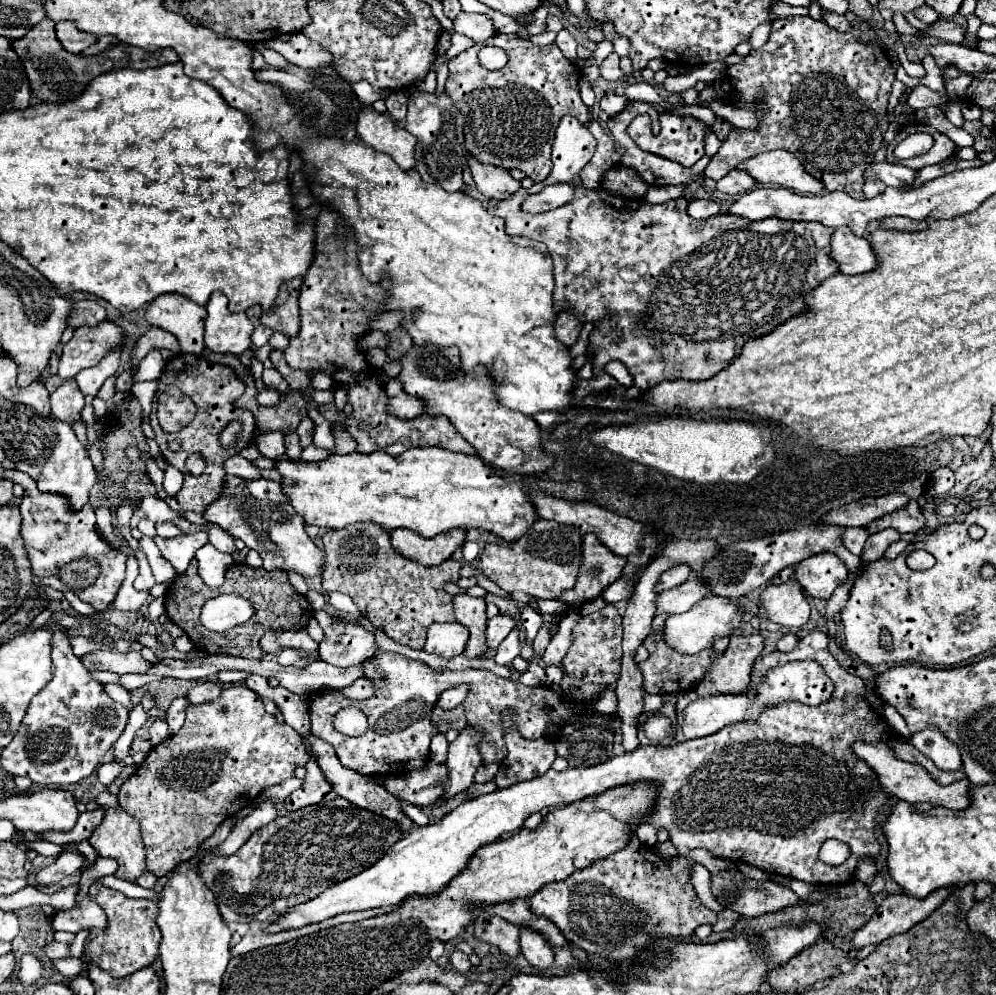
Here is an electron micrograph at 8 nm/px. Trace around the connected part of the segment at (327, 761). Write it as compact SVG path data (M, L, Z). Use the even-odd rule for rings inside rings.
M307 733L307 735L303 737L303 743L305 743L305 749L307 749L311 755L315 755L315 759L317 759L317 763L319 763L323 775L327 775L327 781L331 783L331 787L335 787L335 793L337 793L339 797L351 801L353 805L357 805L357 807L361 807L361 809L373 811L373 813L377 813L377 815L383 815L383 817L387 817L387 819L399 823L399 831L403 831L403 833L407 833L409 829L415 827L415 823L401 811L399 801L397 801L391 793L387 793L379 783L371 781L373 777L365 777L365 775L359 775L357 771L351 771L351 769L343 767L343 765L339 763L337 755L335 755L335 749L333 749L327 741L315 739L315 735Z

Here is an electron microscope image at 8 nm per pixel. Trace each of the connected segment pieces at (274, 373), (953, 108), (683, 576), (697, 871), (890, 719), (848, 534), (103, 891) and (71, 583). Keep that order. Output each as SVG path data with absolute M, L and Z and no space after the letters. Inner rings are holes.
M265 369L263 371L263 383L265 383L265 387L275 389L279 393L285 393L289 389L287 381L281 377L281 373L277 369Z
M949 101L945 115L947 115L947 119L949 119L953 125L963 127L965 121L963 121L963 115L961 115L961 103L959 103L959 101Z
M677 565L677 567L667 569L667 573L663 573L659 577L659 583L655 585L655 593L661 593L665 589L671 589L671 587L677 587L677 585L685 583L689 573L691 573L691 569L687 565Z
M697 865L695 869L691 869L691 883L693 883L693 887L695 887L695 893L697 893L699 901L701 901L705 907L709 907L711 911L721 911L721 909L723 909L717 901L713 901L715 897L713 897L711 891L709 891L709 871L707 871L705 867Z
M885 705L885 711L883 711L883 719L887 719L887 725L891 727L891 731L895 731L895 735L899 735L901 739L907 739L907 741L911 741L911 731L909 731L909 727L907 727L907 723L905 723L905 719L895 711L895 707L891 707L891 705Z
M853 527L853 529L845 529L843 543L845 543L845 547L847 547L851 553L859 555L861 549L863 549L863 543L867 541L867 537L869 537L869 533L867 533L863 527L861 527L861 529Z
M91 885L89 897L107 913L107 927L103 931L91 931L85 943L85 953L99 969L107 971L111 977L121 979L151 965L159 957L157 949L161 943L161 931L153 921L157 917L157 907L153 901L129 899L123 893L101 885Z
M77 559L75 563L67 563L63 571L59 571L59 579L69 587L69 589L83 589L89 587L99 575L99 565L95 559Z

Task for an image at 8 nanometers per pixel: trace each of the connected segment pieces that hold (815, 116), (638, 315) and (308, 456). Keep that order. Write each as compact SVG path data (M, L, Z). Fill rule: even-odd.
M787 17L773 21L771 37L761 49L751 49L751 53L739 65L727 67L727 79L733 85L735 107L753 111L761 127L757 131L745 131L733 127L729 139L719 147L717 155L711 157L711 163L705 169L705 177L721 179L733 171L741 161L751 159L759 153L771 149L785 149L793 153L811 173L819 179L827 191L845 191L851 197L861 197L863 173L873 163L873 155L881 141L883 133L889 127L887 103L891 93L891 83L895 81L895 67L885 49L879 47L881 37L869 23L857 23L851 31L837 31L827 23L813 21L811 17ZM761 95L761 105L755 105L755 97Z
M565 115L555 131L551 175L545 181L535 183L531 189L519 189L509 199L491 199L487 205L487 211L491 215L505 221L507 235L531 237L547 245L547 251L553 257L555 273L555 313L565 309L571 311L581 323L597 323L597 327L589 335L589 347L585 351L587 359L593 363L595 379L579 383L573 391L575 399L591 401L599 393L607 391L609 397L639 401L641 393L665 379L711 379L741 353L745 341L767 335L789 317L799 315L805 309L803 287L817 287L825 277L831 277L839 271L827 255L833 229L823 227L821 223L795 223L775 217L749 221L729 213L697 221L687 215L687 201L683 197L659 205L649 205L643 199L623 199L605 189L585 189L581 185L579 171L592 159L596 145L595 137L583 123L579 123L571 115ZM553 183L573 185L573 201L539 215L521 211L521 201L527 195L539 193L543 187ZM641 261L647 263L647 273L635 283L623 281L619 269L637 265ZM613 359L627 365L633 377L631 389L621 387L617 381L613 381L613 377L603 373L603 367Z
M309 445L309 447L305 447L303 449L303 461L323 461L325 457L329 455L329 451L327 449L323 449L323 447L315 447L315 445Z

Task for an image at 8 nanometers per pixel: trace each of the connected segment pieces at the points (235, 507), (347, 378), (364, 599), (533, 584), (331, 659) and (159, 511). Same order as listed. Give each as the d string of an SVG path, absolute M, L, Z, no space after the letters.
M227 477L219 499L215 499L207 509L203 511L203 517L225 529L235 539L241 539L249 549L255 549L263 557L263 567L267 571L283 569L283 571L297 571L303 577L315 577L323 569L323 553L317 549L317 545L309 539L305 533L303 517L295 513L295 509L289 503L273 503L267 499L255 499L245 489L233 487L233 477Z
M323 209L315 219L315 259L301 287L301 329L285 349L287 363L303 371L325 371L349 389L349 403L353 405L351 417L367 425L365 429L359 425L347 427L351 437L357 441L359 453L369 455L375 451L387 451L389 455L401 455L409 447L441 447L473 455L475 449L467 445L459 433L455 433L447 417L429 417L423 413L417 419L405 421L385 413L389 399L385 389L375 381L375 375L371 373L373 369L367 365L365 355L357 347L357 339L361 339L363 333L369 333L367 321L379 313L379 303L387 299L387 291L363 277L355 257L355 239L351 235L337 237L339 221L339 215L329 209Z
M353 523L351 527L343 529L331 529L323 535L323 545L325 545L325 569L323 569L323 589L327 593L339 591L345 593L353 599L361 615L365 615L377 629L385 631L387 637L393 641L401 643L401 629L403 625L411 627L423 627L431 625L435 621L455 621L453 615L453 595L449 595L443 585L447 581L457 583L459 581L459 569L461 563L455 559L447 559L445 563L437 567L425 567L419 565L411 559L405 559L399 555L391 541L389 541L389 531L375 525L375 523Z
M537 519L531 529L509 545L485 545L479 555L477 571L503 591L523 591L531 599L559 599L563 591L575 587L579 567L583 563L583 535L575 527L555 521Z
M317 611L317 623L325 637L319 643L319 657L335 667L351 667L377 653L375 635L359 621L349 621L339 613Z
M143 497L141 499L141 511L147 513L147 519L153 521L155 525L161 521L169 521L173 525L177 525L183 533L197 533L203 531L205 525L193 525L187 519L183 519L181 515L177 515L163 499L155 499L155 497Z

